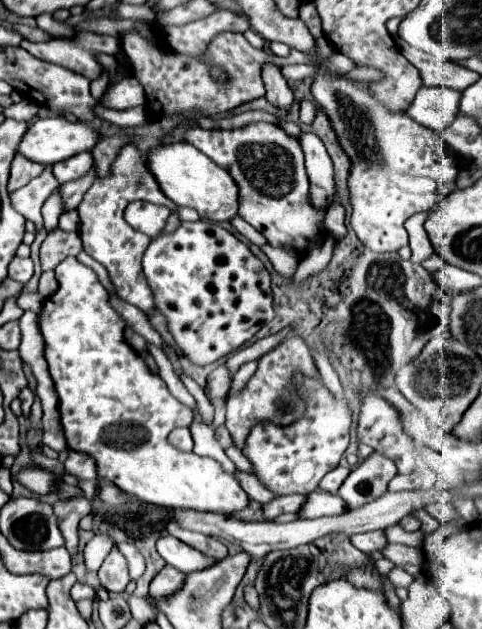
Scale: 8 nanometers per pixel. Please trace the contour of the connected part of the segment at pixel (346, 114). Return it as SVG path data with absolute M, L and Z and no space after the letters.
M317 58L313 66L317 66L317 74L313 78L313 98L315 104L321 106L331 118L333 130L339 136L339 142L347 156L353 162L349 176L349 192L351 192L351 226L361 240L361 244L373 252L397 252L407 246L407 230L405 220L421 210L431 210L437 202L441 202L455 188L455 178L459 172L459 164L455 158L449 158L445 142L441 136L421 124L417 124L407 114L395 114L385 110L373 96L367 92L367 84L353 82L349 78L325 78L327 68L321 66L323 58Z

